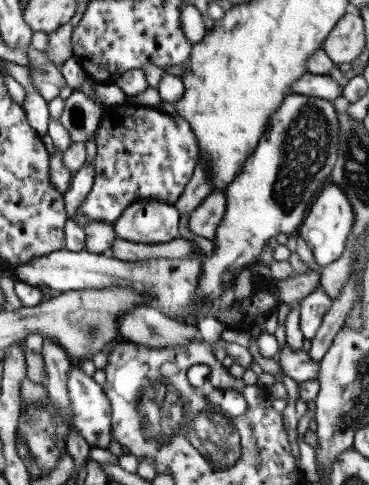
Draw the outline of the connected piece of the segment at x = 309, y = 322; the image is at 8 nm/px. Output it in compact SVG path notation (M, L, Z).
M319 283L296 305L300 310L299 327L304 339L311 339L320 326L325 312L330 306L330 297L322 290Z

